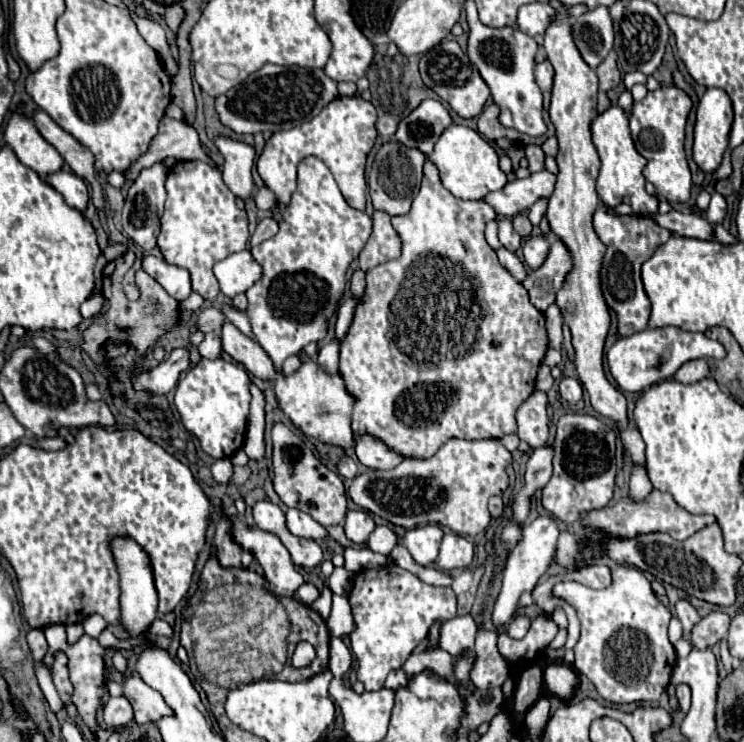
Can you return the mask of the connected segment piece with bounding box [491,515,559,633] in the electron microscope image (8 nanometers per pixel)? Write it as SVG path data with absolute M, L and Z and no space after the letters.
M545 515L545 517L537 517L531 525L526 525L522 530L521 543L511 551L506 560L505 569L503 571L503 587L501 593L495 601L493 607L493 627L497 629L497 633L501 633L501 629L513 619L517 607L519 607L519 597L525 591L533 591L533 587L537 585L539 577L551 567L551 563L555 561L555 545L557 545L557 537L559 537L559 527L555 517Z

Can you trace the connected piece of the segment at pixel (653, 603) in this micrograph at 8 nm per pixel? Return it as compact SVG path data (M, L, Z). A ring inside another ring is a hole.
M619 565L613 571L613 583L607 589L591 589L575 581L557 583L553 587L553 595L565 599L575 611L581 621L581 639L575 647L575 667L583 673L597 689L597 693L609 703L655 703L661 693L667 689L671 671L675 665L675 649L667 639L667 625L671 619L669 609L657 599L651 589L651 581L631 565Z

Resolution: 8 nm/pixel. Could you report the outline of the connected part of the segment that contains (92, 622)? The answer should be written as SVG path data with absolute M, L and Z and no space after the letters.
M95 613L95 615L89 615L81 625L89 637L99 637L99 633L107 627L107 621Z

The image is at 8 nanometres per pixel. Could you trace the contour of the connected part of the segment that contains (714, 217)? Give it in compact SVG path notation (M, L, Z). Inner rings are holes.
M715 191L713 197L711 197L711 203L707 207L707 221L709 223L721 223L723 217L725 217L725 211L727 211L725 199Z

